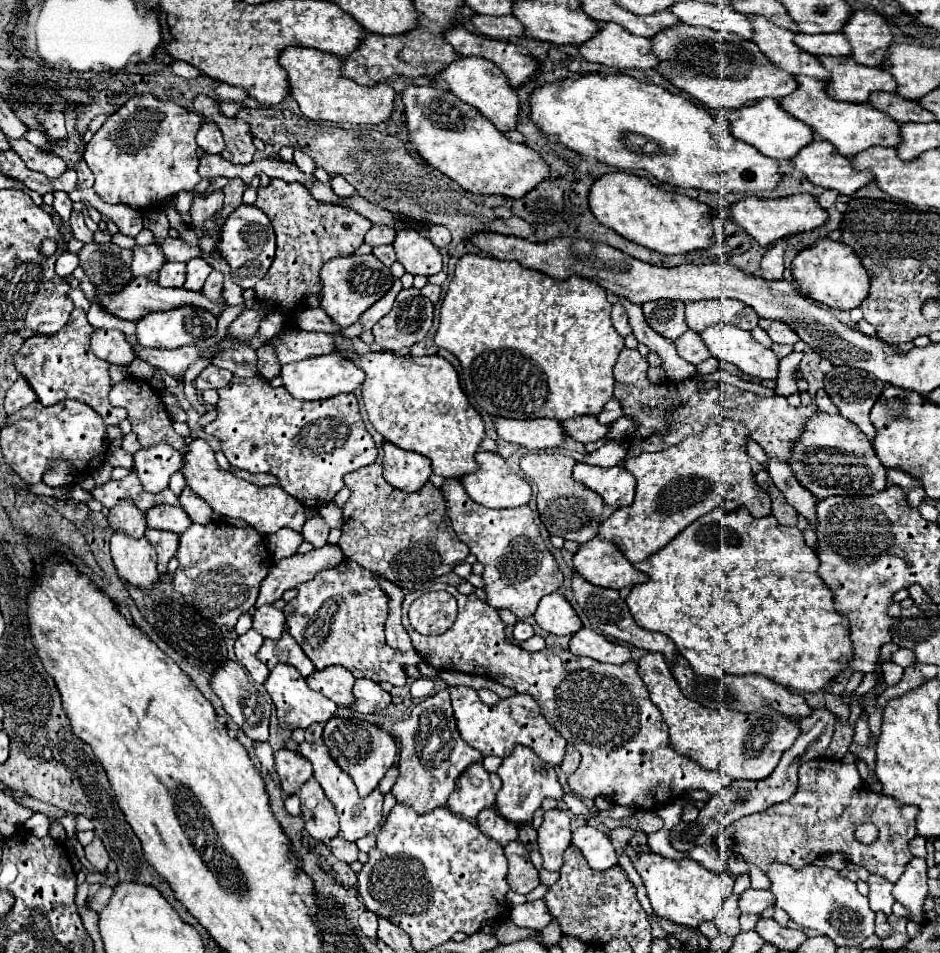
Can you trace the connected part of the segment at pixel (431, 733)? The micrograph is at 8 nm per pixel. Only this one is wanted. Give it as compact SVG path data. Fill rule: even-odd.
M448 688L430 698L424 698L420 704L412 708L408 716L400 716L400 718L354 714L354 710L350 708L338 708L334 716L370 720L376 726L382 726L382 730L390 732L392 738L396 738L402 746L406 744L406 754L400 754L400 762L398 762L400 776L392 786L392 794L400 804L410 806L418 814L428 814L438 806L446 806L448 796L454 792L454 780L458 780L458 774L462 774L466 766L472 766L474 762L484 758L458 734Z

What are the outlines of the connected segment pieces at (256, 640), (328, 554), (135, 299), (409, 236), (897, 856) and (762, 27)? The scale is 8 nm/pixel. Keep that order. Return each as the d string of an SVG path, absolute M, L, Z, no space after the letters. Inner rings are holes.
M248 630L246 634L238 636L234 642L234 652L236 652L238 662L250 672L250 676L258 684L262 684L270 674L270 670L256 658L262 642L264 642L264 638L256 630Z
M326 544L324 548L314 548L306 554L294 554L290 558L278 560L262 580L256 608L262 604L272 604L274 600L282 598L286 590L296 588L298 584L312 580L318 572L344 562L344 554L340 550L342 548L336 544Z
M134 278L122 292L116 292L116 294L102 294L102 290L98 290L98 298L102 302L102 306L118 316L118 318L124 318L124 320L140 320L144 318L146 314L152 314L152 312L162 312L162 310L172 310L172 308L178 308L178 306L196 306L196 308L204 308L204 310L210 310L210 312L224 312L228 306L226 304L218 304L218 302L212 302L208 300L202 292L194 292L194 290L186 290L186 288L162 288L158 286L156 282L150 282L148 278Z
M410 228L398 230L394 248L398 254L398 262L410 274L432 276L442 270L442 254L438 252L438 248L432 242L428 242L416 230L410 230Z
M816 758L812 762L804 762L798 774L798 790L790 800L730 824L720 836L722 848L726 846L728 852L742 856L760 870L766 870L772 860L800 870L806 864L812 864L818 856L844 852L846 856L852 856L854 864L866 866L870 874L878 874L890 882L896 882L906 862L912 858L908 842L918 834L918 806L902 804L886 794L872 792L860 778L856 764ZM864 822L872 822L880 830L878 842L874 846L864 846L854 838L854 830Z
M748 16L750 26L754 26L754 42L770 58L774 66L780 70L786 70L788 74L806 74L818 80L826 80L828 72L820 66L816 56L810 56L808 52L800 50L794 44L794 32L786 28L778 28L766 18Z

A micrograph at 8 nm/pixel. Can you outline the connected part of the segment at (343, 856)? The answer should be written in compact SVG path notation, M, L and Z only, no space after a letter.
M342 836L332 838L330 850L332 850L332 854L334 854L338 860L342 860L342 862L348 862L348 864L350 864L350 862L358 860L358 846L356 846L354 842L344 840Z

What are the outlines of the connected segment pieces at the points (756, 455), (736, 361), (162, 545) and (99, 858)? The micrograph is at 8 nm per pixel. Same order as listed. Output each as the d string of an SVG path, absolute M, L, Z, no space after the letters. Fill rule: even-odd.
M749 438L747 441L746 452L748 456L759 461L763 465L763 468L768 471L768 466L766 466L766 458L767 458L766 453L751 438Z
M718 324L710 326L710 330L702 330L700 338L718 360L730 362L750 376L758 376L762 380L776 380L776 354L756 342L750 332L738 330L738 326Z
M148 528L146 530L146 538L156 548L156 552L158 552L158 570L160 570L160 574L164 574L170 558L176 556L176 550L178 550L178 534Z
M96 838L94 842L90 842L88 846L84 846L84 854L86 854L86 860L100 872L104 874L106 868L108 868L108 862L110 862L110 856L102 844L100 838Z

